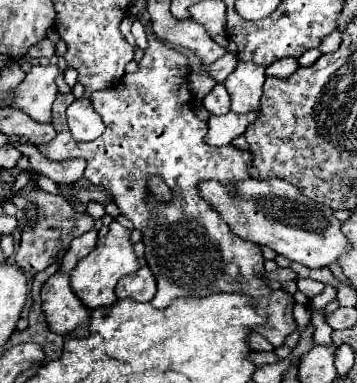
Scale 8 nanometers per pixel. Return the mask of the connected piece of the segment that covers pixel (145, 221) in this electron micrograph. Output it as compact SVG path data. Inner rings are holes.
M146 29L146 33L150 45L138 63L138 71L124 75L124 79L110 89L92 93L94 109L102 115L106 131L90 143L74 141L66 123L66 107L70 101L58 97L52 105L56 139L38 149L50 159L84 157L88 163L84 177L94 185L106 187L122 215L142 231L142 241L146 245L144 257L158 283L158 291L150 301L154 307L164 309L178 297L244 293L266 319L256 331L274 347L280 347L286 337L298 329L292 317L292 295L284 289L270 289L266 285L260 245L236 237L228 223L198 195L198 185L204 179L218 179L224 185L248 179L250 153L234 145L212 147L204 143L208 125L200 121L190 107L188 59L162 45L150 29ZM150 175L160 175L168 187L172 187L174 199L170 203L158 203L156 207L144 203L146 179Z

